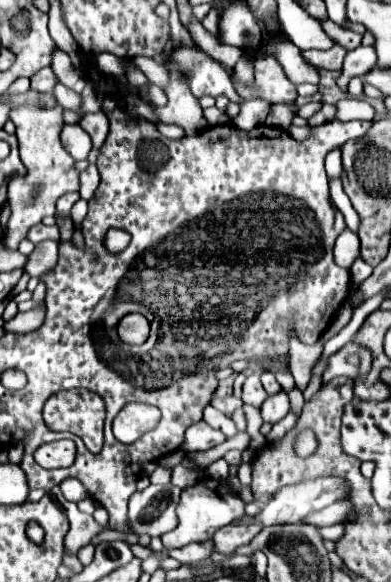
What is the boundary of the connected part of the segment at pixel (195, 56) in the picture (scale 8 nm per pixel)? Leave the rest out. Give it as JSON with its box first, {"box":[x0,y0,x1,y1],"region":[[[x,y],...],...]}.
{"box":[171,47,243,103],"region":[[[173,47],[173,57],[171,57],[177,65],[179,71],[191,77],[191,91],[195,97],[203,97],[203,95],[227,95],[229,101],[233,103],[241,103],[243,99],[235,93],[229,75],[225,73],[225,69],[213,61],[211,57],[207,57],[201,49],[191,49],[191,47],[181,47],[175,49]]]}

